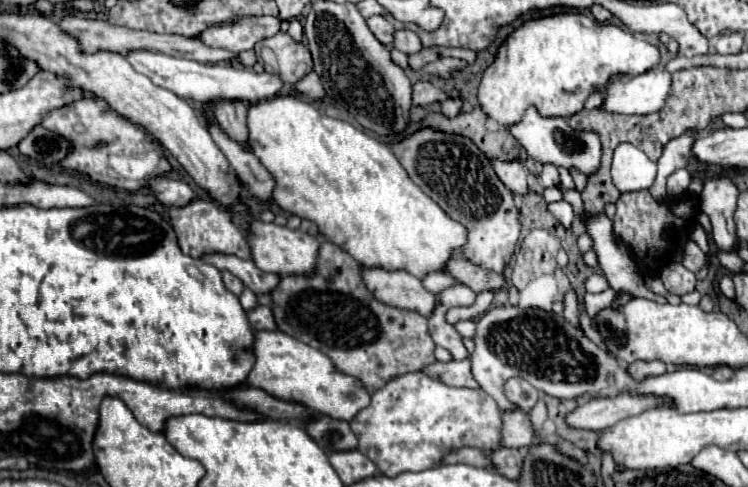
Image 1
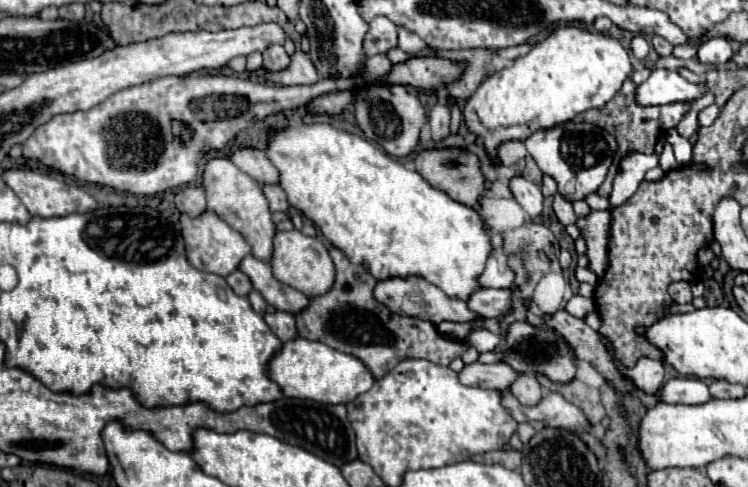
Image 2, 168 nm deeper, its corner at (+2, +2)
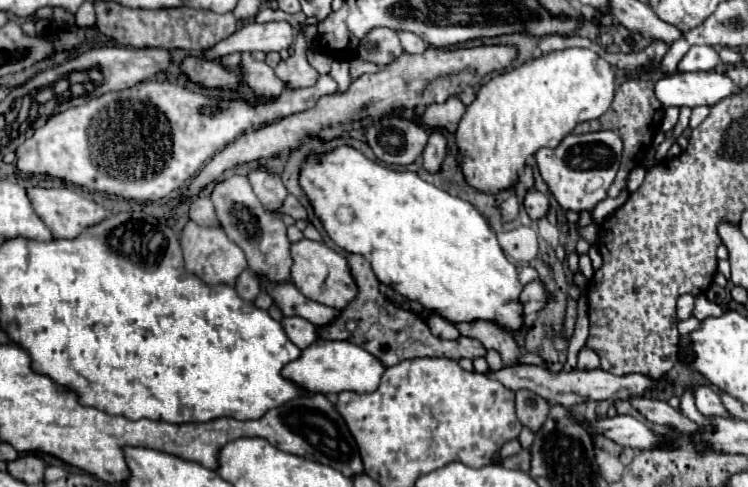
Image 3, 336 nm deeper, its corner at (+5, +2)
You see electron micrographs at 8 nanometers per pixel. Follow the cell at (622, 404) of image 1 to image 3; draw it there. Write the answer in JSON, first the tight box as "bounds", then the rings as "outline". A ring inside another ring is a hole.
{"bounds":[686,385,730,415],"outline":[[[692,385],[692,387],[686,387],[686,389],[690,389],[694,393],[694,401],[696,401],[696,407],[698,407],[700,413],[704,413],[704,415],[730,415],[724,409],[724,405],[722,405],[714,387],[710,387],[710,385]]]}

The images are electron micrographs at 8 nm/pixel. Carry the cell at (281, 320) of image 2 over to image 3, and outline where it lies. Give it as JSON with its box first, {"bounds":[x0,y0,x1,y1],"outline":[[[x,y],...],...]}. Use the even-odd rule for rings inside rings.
{"bounds":[280,317,318,349],"outline":[[[284,317],[284,319],[280,321],[280,325],[282,325],[286,337],[288,337],[296,347],[300,347],[300,349],[308,347],[312,341],[318,339],[316,327],[314,327],[310,321],[302,319],[302,317]]]}

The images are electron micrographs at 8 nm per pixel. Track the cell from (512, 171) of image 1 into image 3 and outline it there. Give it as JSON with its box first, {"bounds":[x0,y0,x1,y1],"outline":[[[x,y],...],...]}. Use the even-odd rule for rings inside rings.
{"bounds":[524,189,550,221],"outline":[[[530,189],[524,197],[524,207],[526,207],[526,213],[530,215],[530,219],[538,221],[540,217],[544,217],[548,213],[550,205],[548,205],[548,199],[542,193]]]}

